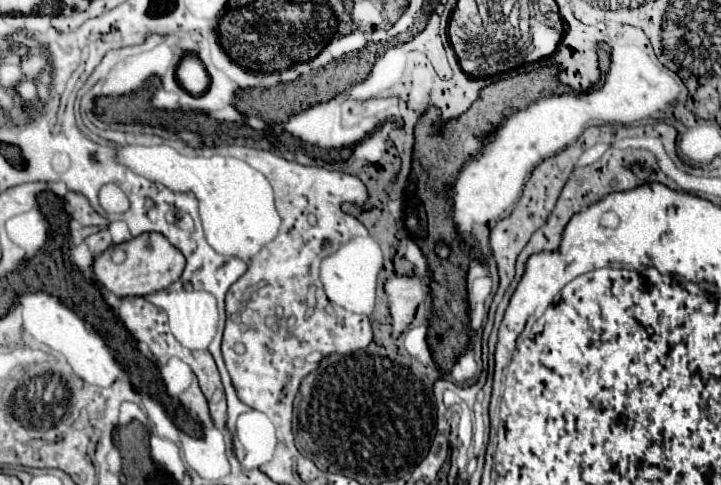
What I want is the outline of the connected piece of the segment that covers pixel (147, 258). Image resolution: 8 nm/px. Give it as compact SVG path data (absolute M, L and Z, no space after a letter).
M143 233L135 239L129 239L125 245L125 261L113 263L111 253L115 247L109 247L105 253L95 257L93 273L97 279L113 291L117 297L129 297L129 295L149 295L161 289L167 289L173 281L177 281L185 269L185 257L179 249L175 249L161 233Z

